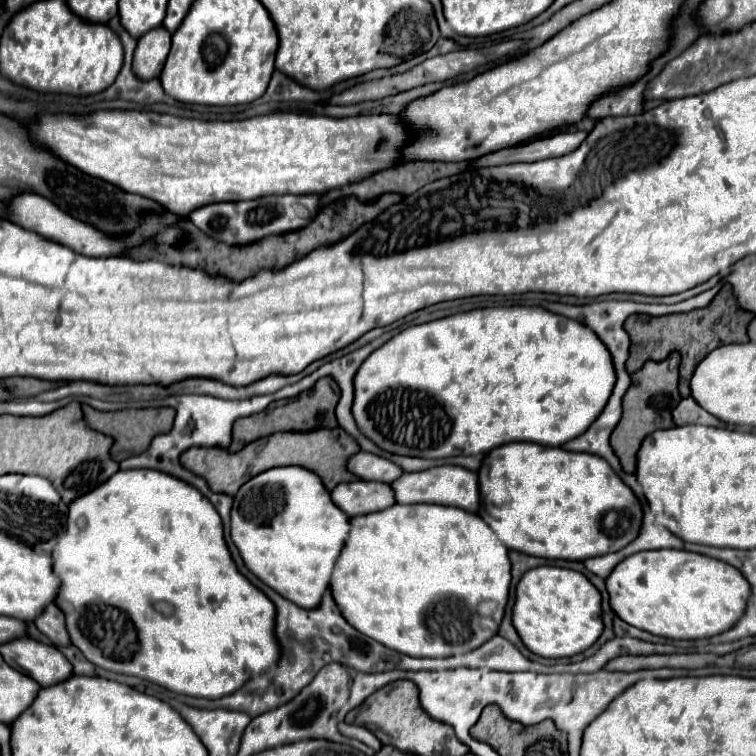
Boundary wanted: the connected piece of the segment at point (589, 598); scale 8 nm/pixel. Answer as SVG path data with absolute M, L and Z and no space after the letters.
M539 566L523 574L515 588L515 606L511 622L521 642L537 656L567 658L587 650L603 632L601 594L575 570L557 566Z

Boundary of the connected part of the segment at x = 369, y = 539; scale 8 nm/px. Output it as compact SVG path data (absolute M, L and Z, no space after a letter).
M393 504L371 516L351 518L351 534L331 574L331 594L349 624L413 658L445 658L479 648L497 634L511 582L507 548L477 514L439 504Z

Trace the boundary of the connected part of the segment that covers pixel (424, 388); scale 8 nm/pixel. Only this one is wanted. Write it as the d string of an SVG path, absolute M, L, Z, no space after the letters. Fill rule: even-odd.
M499 306L453 314L393 336L359 366L351 412L357 428L391 454L417 458L471 456L487 454L491 448L509 442L561 446L591 426L607 404L613 386L611 354L587 326L539 306Z

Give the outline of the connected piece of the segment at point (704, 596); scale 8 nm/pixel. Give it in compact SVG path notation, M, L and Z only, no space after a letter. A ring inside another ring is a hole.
M685 550L637 552L613 568L611 576L607 576L605 580L605 588L609 592L611 610L623 622L639 630L647 630L655 636L665 636L665 638L675 638L675 640L709 638L709 636L725 632L743 616L743 608L747 606L747 596L751 592L751 588L747 586L747 580L739 572L735 572L733 566L721 560L685 552Z

